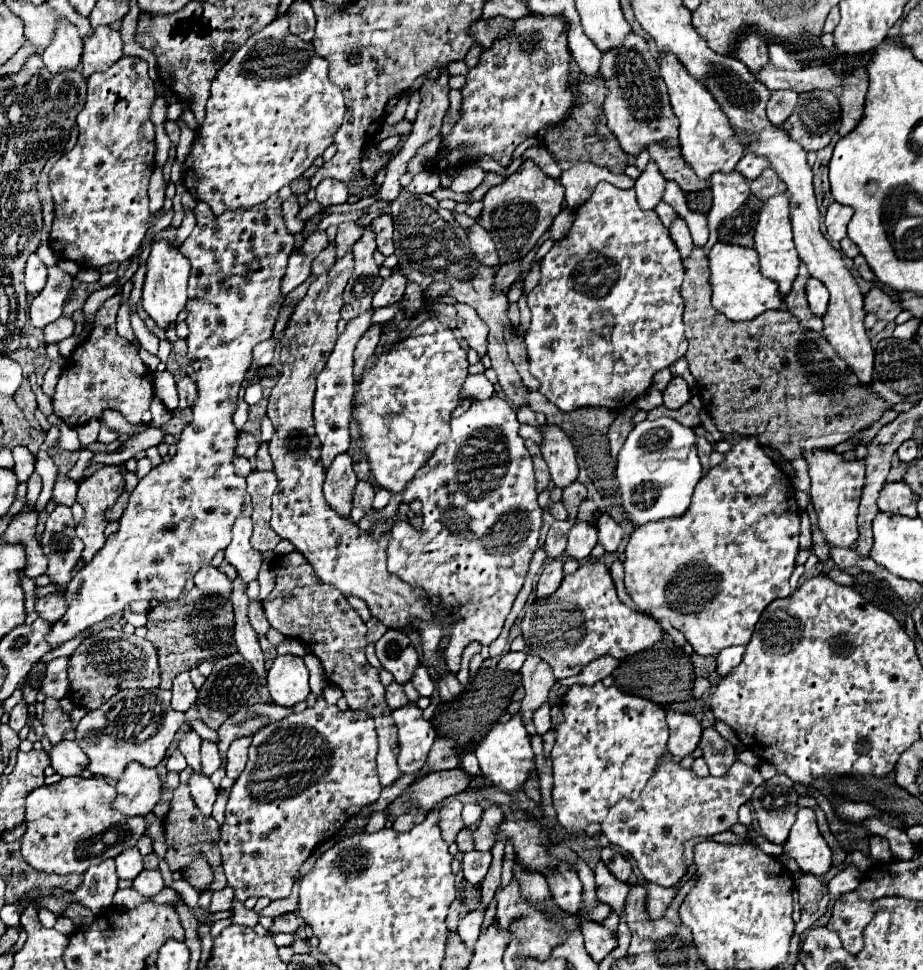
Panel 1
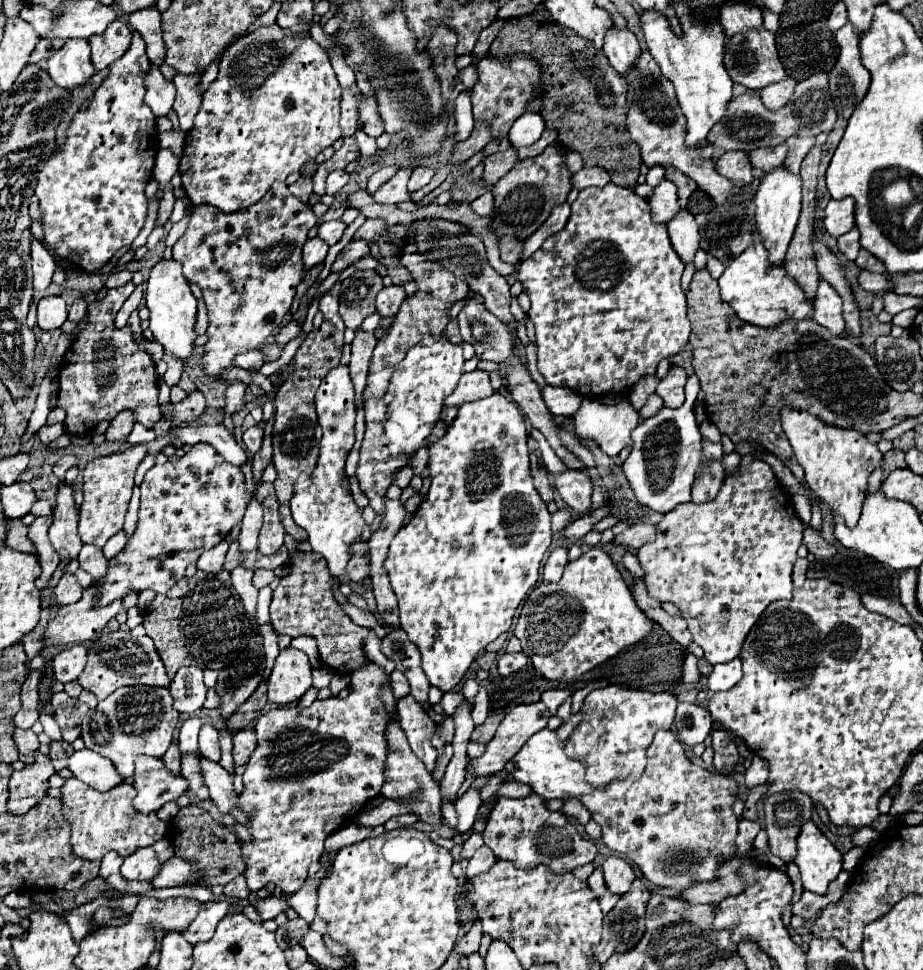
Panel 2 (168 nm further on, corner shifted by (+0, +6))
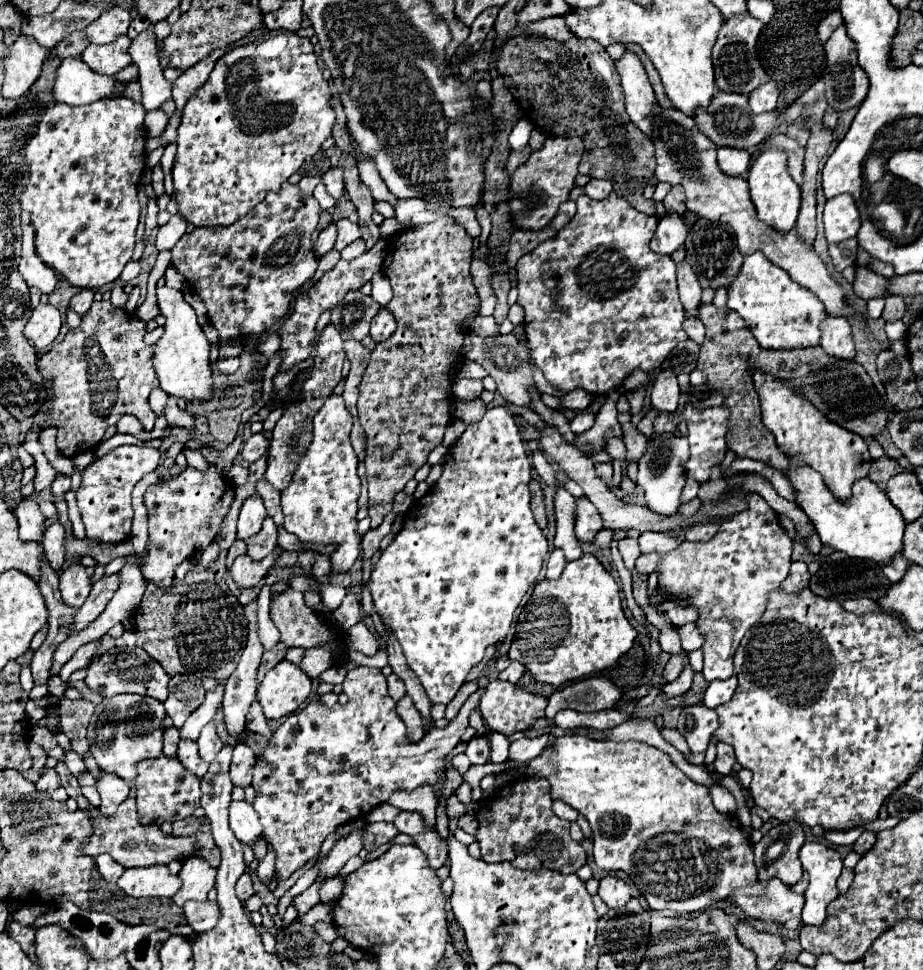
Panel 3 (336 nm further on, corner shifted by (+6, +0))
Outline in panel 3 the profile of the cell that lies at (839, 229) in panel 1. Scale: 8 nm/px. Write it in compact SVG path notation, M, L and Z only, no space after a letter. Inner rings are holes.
M849 194L835 196L827 200L823 210L823 224L825 224L825 238L827 242L841 242L853 238L861 226L859 212Z

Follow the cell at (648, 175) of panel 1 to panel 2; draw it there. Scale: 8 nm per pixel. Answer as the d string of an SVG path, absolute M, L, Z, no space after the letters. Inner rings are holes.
M663 180L663 182L655 188L653 196L649 198L649 204L651 204L653 222L663 222L663 224L667 224L669 218L675 218L675 214L679 214L679 210L681 210L675 184L669 182L669 180Z

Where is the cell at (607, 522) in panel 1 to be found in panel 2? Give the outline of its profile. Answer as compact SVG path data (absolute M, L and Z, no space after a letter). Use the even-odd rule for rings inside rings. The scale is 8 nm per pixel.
M633 524L621 536L615 538L615 546L623 544L623 546L639 548L653 540L655 540L655 524Z

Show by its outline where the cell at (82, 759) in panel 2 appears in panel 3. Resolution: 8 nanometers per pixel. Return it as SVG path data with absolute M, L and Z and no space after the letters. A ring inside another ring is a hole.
M101 772L95 788L101 794L101 812L111 816L117 810L117 804L129 796L129 784L111 772Z

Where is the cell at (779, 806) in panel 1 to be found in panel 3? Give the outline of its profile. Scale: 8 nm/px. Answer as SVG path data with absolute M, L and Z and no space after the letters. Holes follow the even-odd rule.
M799 820L779 822L775 828L771 828L771 832L753 846L759 878L769 880L777 876L779 880L783 880L783 884L793 886L803 874L797 856L803 842L805 834Z

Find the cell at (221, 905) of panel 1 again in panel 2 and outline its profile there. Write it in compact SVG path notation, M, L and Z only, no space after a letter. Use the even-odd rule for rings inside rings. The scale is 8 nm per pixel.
M241 874L241 876L237 876L235 880L231 880L231 882L223 888L223 894L233 896L233 898L239 898L239 900L245 900L245 898L249 898L251 890L247 888L247 882L245 882L245 878L243 878L243 874Z

